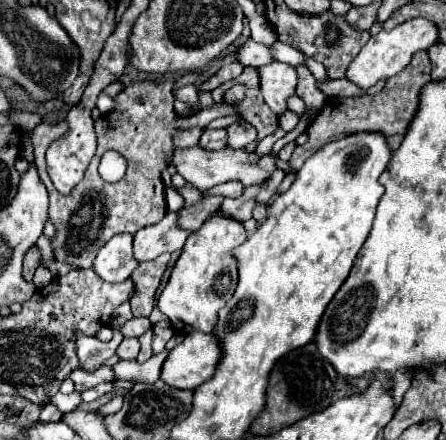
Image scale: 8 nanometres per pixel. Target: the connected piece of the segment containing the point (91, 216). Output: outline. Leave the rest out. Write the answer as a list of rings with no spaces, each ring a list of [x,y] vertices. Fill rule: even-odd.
[[[142,81],[142,83],[134,83],[130,87],[126,87],[114,101],[114,109],[108,113],[108,115],[102,115],[100,121],[96,121],[96,135],[98,135],[98,151],[94,155],[94,159],[90,161],[88,169],[86,169],[86,175],[84,175],[84,181],[80,181],[74,191],[70,195],[62,195],[54,189],[48,173],[46,173],[46,159],[44,159],[44,153],[48,149],[48,145],[60,137],[66,129],[66,123],[60,123],[60,125],[46,125],[46,123],[40,123],[32,135],[30,135],[30,141],[34,145],[34,157],[36,157],[36,169],[40,173],[40,179],[42,183],[46,185],[48,189],[48,195],[50,195],[50,221],[56,225],[56,239],[52,241],[54,245],[54,255],[58,261],[62,263],[70,263],[74,267],[80,267],[80,269],[88,269],[92,267],[94,263],[94,257],[98,253],[98,249],[110,239],[114,237],[116,233],[136,233],[138,229],[142,227],[148,227],[148,225],[154,225],[158,223],[164,215],[166,215],[166,199],[164,199],[164,183],[162,183],[162,169],[166,169],[170,165],[170,153],[174,153],[174,133],[178,133],[178,129],[192,129],[192,127],[206,127],[212,119],[218,119],[218,117],[226,117],[226,115],[232,115],[234,109],[230,109],[228,105],[212,105],[208,109],[202,109],[198,111],[196,115],[190,115],[190,117],[180,117],[174,113],[174,95],[172,95],[172,87],[174,87],[174,81]],[[108,149],[116,149],[120,151],[126,159],[128,159],[128,169],[126,169],[126,175],[116,181],[116,183],[108,183],[104,181],[100,175],[98,175],[98,161],[102,157],[104,151]]]

